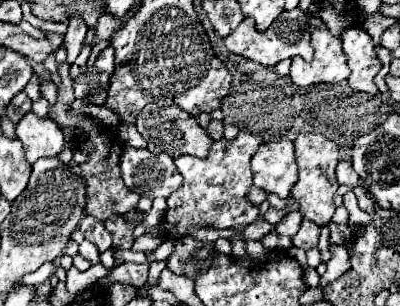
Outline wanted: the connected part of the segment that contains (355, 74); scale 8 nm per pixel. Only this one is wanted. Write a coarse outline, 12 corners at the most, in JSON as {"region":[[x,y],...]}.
{"region":[[364,27],[340,35],[354,91],[378,93],[372,37]]}

